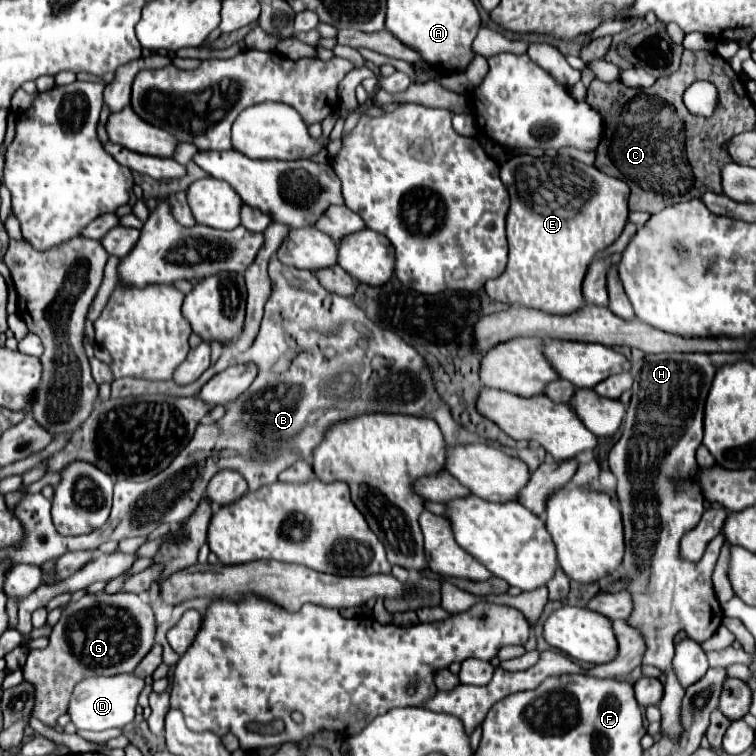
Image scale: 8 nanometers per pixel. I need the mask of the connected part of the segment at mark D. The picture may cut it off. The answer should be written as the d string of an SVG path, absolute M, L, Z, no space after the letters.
M117 674L117 676L101 676L101 678L87 678L75 686L71 702L69 702L69 716L77 730L109 730L109 728L123 728L135 718L135 706L139 692L143 690L145 682L133 674Z

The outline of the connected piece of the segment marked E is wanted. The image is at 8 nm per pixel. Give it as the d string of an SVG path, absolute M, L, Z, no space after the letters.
M519 154L519 156L513 156L511 160L507 160L503 166L501 166L501 180L503 184L507 186L509 190L509 196L511 196L511 208L509 208L509 214L507 214L507 242L509 242L509 262L507 262L507 268L505 272L499 276L499 278L493 278L493 280L487 280L485 282L485 290L487 294L493 298L493 300L499 300L499 302L507 302L507 304L515 304L515 306L529 306L529 308L535 308L535 310L543 310L543 312L549 312L549 314L571 314L575 310L579 310L585 302L583 302L583 296L581 296L581 282L583 282L583 276L587 272L587 266L589 262L593 260L593 254L599 252L599 250L605 250L607 246L611 246L625 222L627 222L627 198L629 198L629 186L619 180L619 178L613 178L613 176L605 176L603 172L599 172L597 168L593 166L587 166L583 162L577 162L577 160L569 160L569 162L561 162L553 156L541 156L541 158L535 158L535 156L529 156L529 154Z

